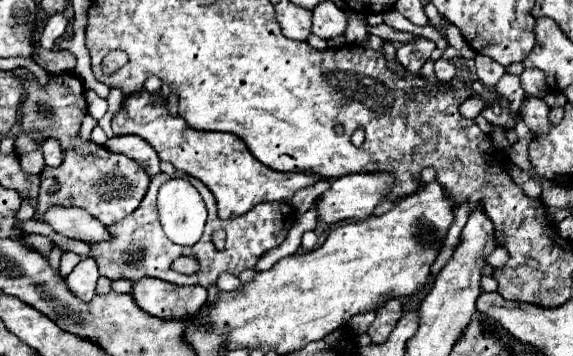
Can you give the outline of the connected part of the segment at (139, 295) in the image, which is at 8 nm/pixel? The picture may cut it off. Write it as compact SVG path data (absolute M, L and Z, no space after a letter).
M156 278L134 282L132 298L136 306L156 318L178 318L196 314L206 302L208 294L202 286L176 286Z

